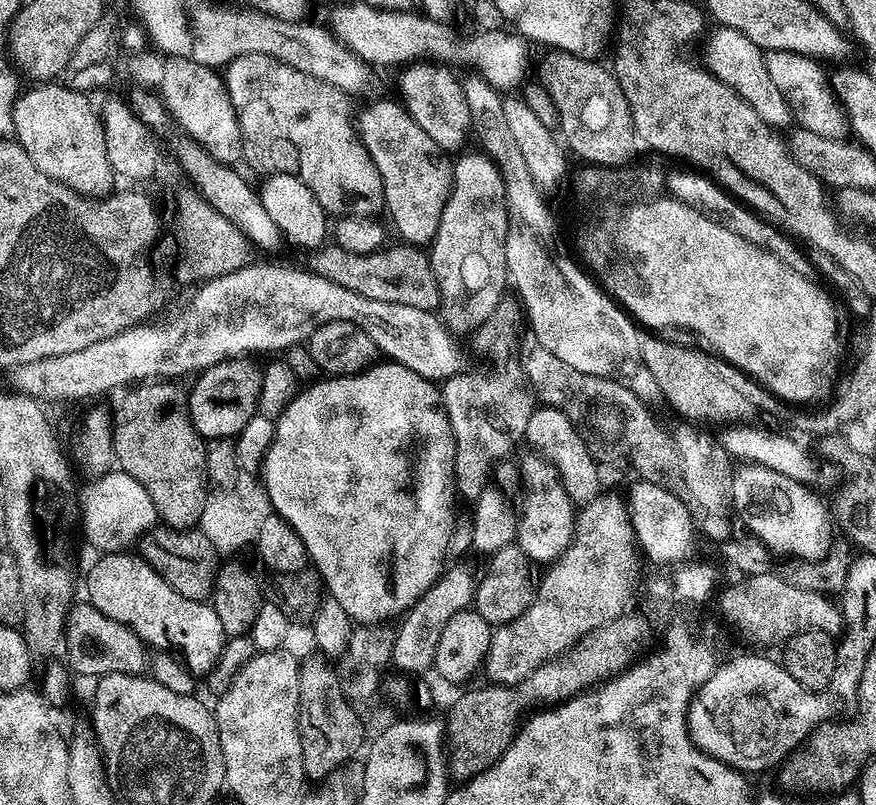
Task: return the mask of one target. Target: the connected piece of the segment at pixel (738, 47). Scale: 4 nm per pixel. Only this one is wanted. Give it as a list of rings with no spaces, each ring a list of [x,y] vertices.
[[[716,26],[713,29],[712,33],[711,31],[707,33],[708,41],[704,44],[703,67],[715,73],[722,82],[730,85],[742,99],[748,100],[750,106],[758,110],[758,114],[767,124],[771,124],[777,130],[784,130],[788,123],[793,123],[792,108],[786,102],[786,98],[782,98],[782,94],[771,81],[769,72],[766,71],[765,49],[750,42],[746,34],[733,28]]]

